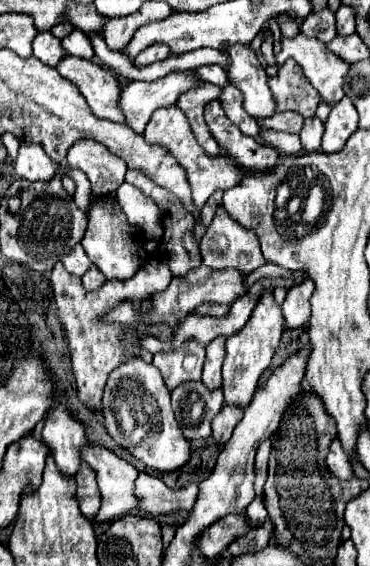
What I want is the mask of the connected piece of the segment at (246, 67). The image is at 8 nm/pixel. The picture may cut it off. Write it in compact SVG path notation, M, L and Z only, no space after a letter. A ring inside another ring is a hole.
M225 44L225 48L221 48L221 52L225 52L227 58L229 58L227 80L243 92L243 108L255 118L273 116L275 114L275 100L273 100L273 96L269 92L269 86L267 86L267 74L261 68L259 60L255 58L251 46L249 44Z

